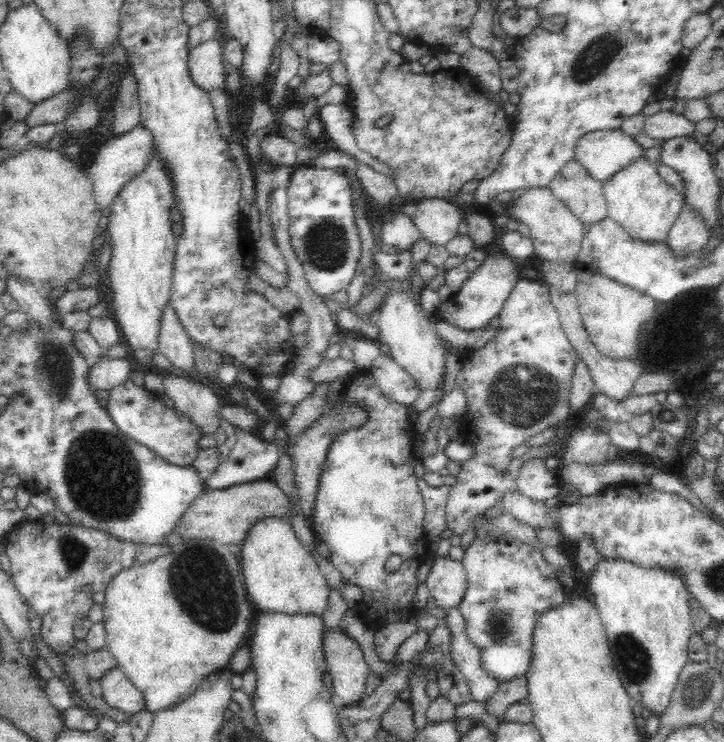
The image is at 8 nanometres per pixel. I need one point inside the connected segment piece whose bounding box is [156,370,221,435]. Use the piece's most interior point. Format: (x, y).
(196, 400)

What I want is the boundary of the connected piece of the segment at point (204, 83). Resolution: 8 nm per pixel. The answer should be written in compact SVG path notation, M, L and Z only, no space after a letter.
M219 37L198 44L190 50L188 71L198 87L209 91L224 86L223 44Z

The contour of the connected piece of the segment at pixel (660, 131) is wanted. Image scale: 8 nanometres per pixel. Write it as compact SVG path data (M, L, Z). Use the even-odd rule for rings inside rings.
M660 110L652 116L645 117L644 134L660 140L668 140L677 136L695 133L696 126L684 116L673 111Z

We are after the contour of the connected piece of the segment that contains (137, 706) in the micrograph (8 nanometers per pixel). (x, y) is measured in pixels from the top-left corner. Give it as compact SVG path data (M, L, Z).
M118 668L108 670L102 678L103 699L114 708L136 714L144 710L144 695L142 691L136 689L132 681Z

